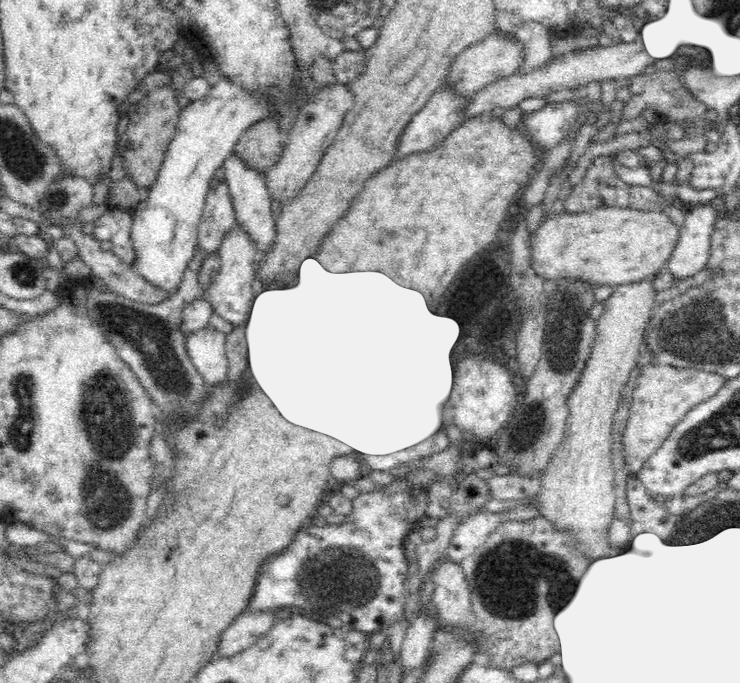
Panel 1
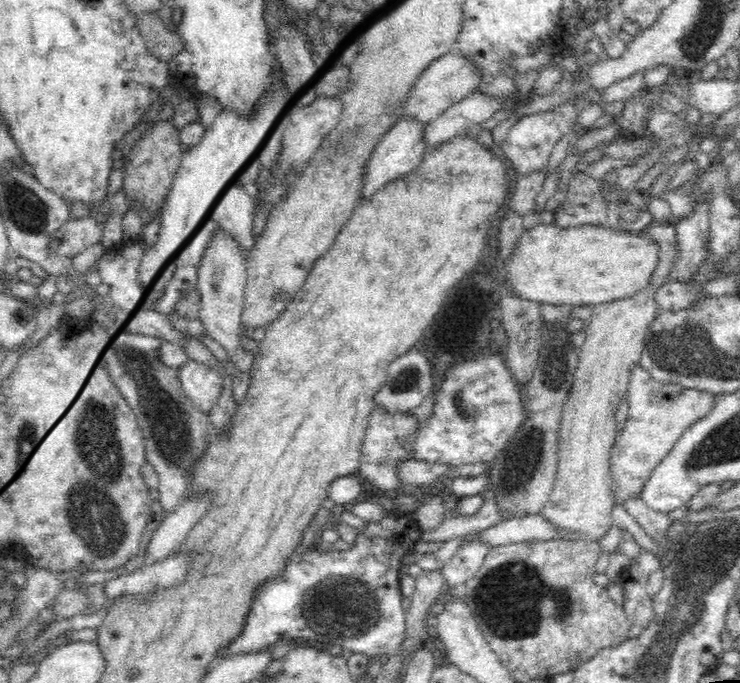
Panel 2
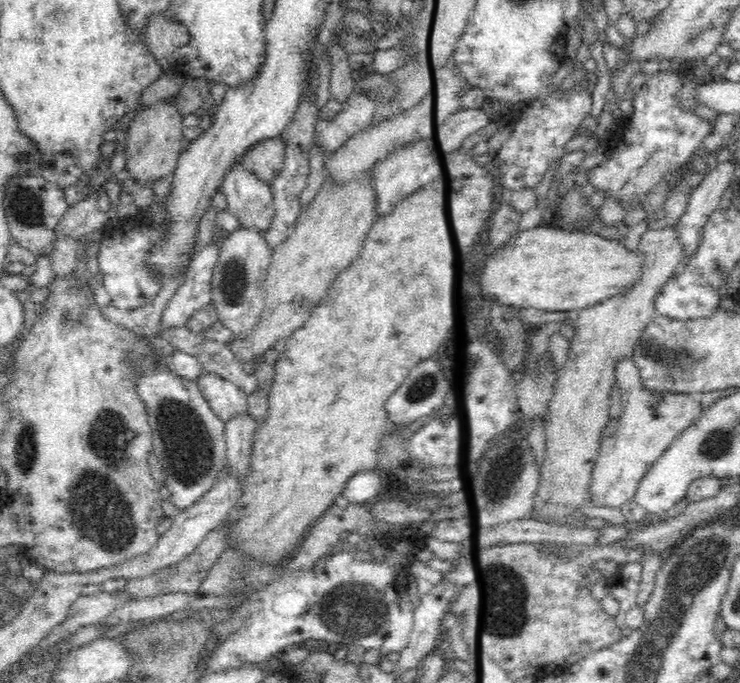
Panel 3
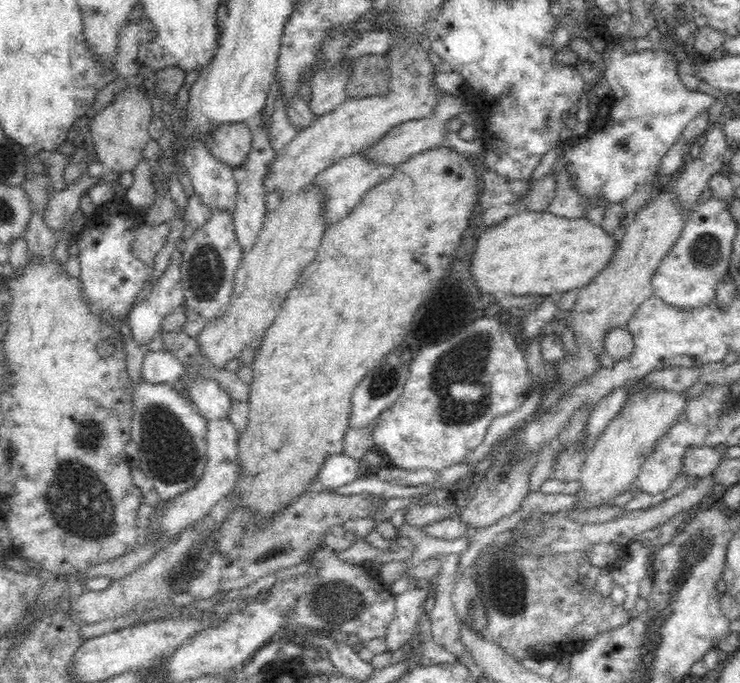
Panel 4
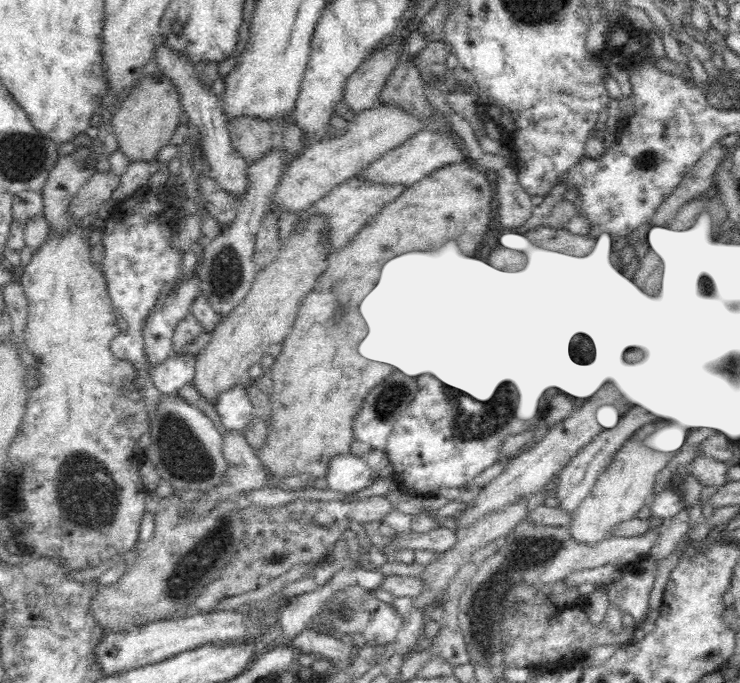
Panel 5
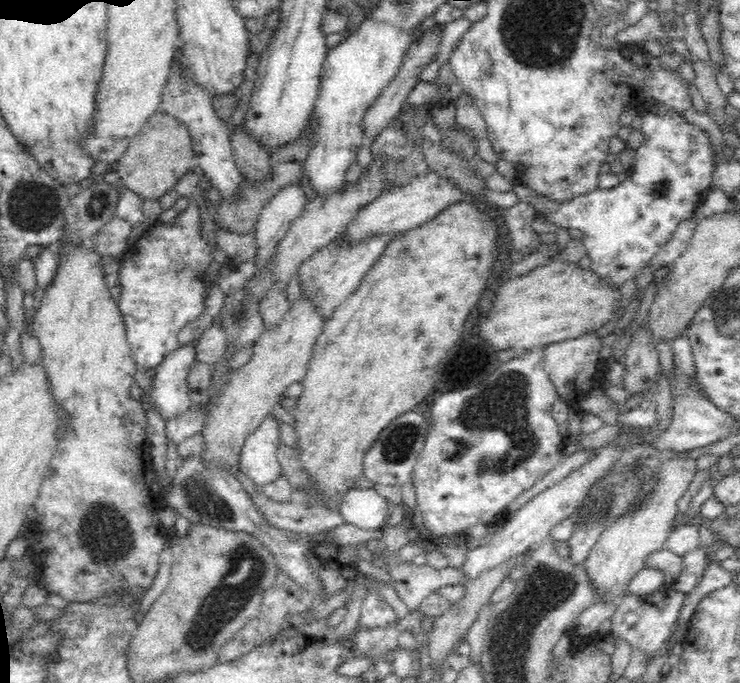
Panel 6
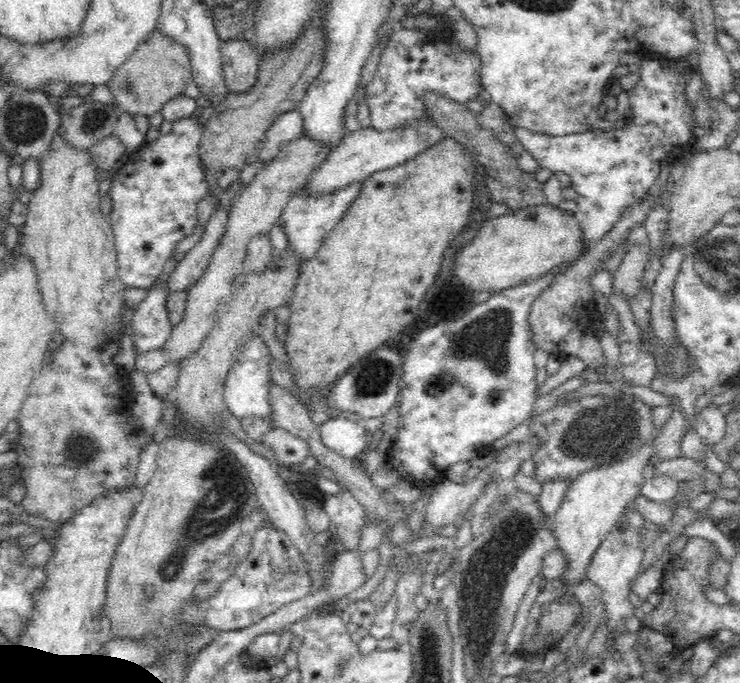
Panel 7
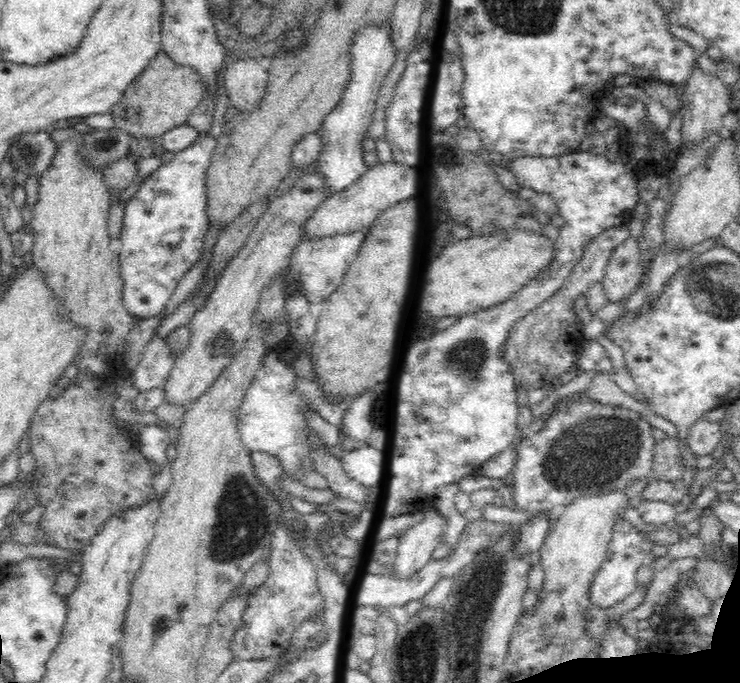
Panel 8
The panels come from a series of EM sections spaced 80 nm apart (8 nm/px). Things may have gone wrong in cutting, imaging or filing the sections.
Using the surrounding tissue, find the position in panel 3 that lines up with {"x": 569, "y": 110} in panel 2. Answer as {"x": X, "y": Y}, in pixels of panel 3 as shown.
{"x": 565, "y": 116}

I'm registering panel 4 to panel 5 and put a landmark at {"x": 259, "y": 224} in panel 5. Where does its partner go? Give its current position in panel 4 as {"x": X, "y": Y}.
{"x": 238, "y": 219}

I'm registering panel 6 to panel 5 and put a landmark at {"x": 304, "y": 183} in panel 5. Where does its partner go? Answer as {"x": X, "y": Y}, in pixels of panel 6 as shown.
{"x": 315, "y": 225}

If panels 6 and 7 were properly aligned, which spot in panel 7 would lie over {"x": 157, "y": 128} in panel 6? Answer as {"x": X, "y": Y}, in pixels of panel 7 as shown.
{"x": 152, "y": 52}

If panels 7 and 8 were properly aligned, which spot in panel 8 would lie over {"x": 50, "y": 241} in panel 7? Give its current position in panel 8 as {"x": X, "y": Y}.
{"x": 56, "y": 273}

